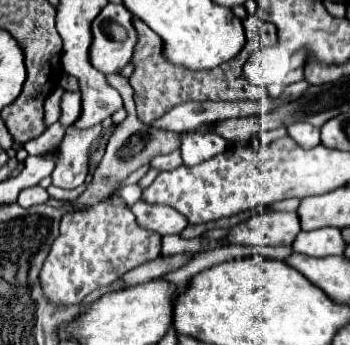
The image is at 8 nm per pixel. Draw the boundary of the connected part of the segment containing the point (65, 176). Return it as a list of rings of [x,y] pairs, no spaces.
[[[101,125],[89,129],[66,129],[57,157],[57,167],[51,174],[53,185],[63,189],[75,189],[83,185],[87,177],[89,145],[97,139],[97,133],[101,133]]]

